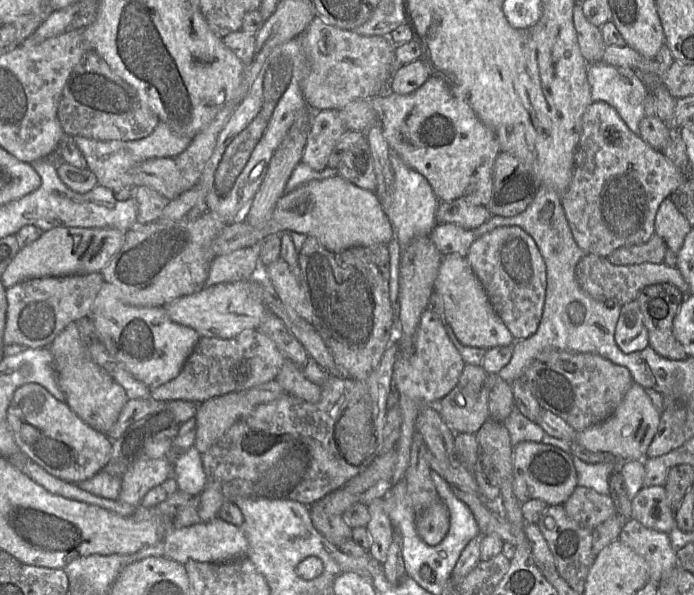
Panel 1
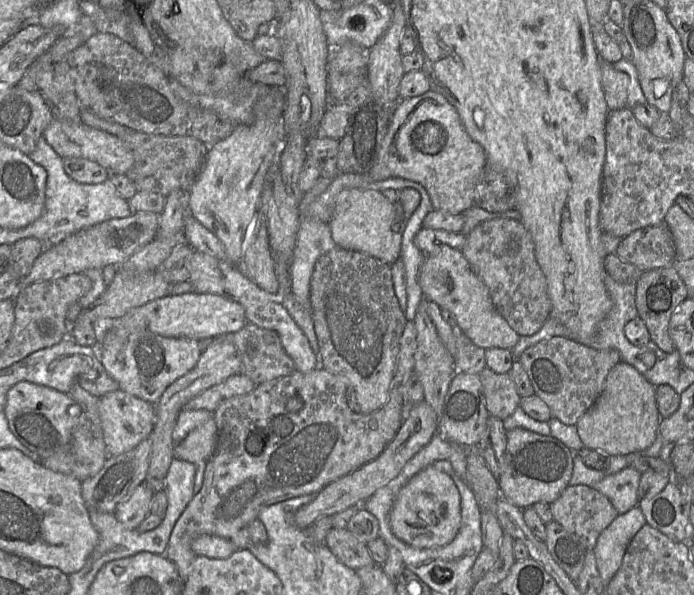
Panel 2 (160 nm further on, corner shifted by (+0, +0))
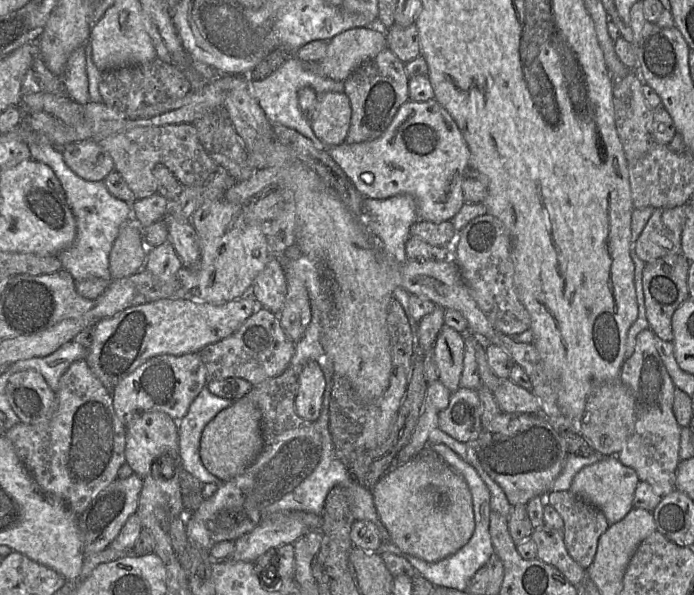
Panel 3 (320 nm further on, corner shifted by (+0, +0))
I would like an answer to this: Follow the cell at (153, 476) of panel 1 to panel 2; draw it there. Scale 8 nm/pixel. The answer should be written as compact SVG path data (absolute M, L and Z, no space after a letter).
M145 484L139 485L134 492L115 509L117 520L129 529L137 529L150 513L154 492Z

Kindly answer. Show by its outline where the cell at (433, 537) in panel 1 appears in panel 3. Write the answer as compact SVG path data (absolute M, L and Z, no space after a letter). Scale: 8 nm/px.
M427 446L417 457L413 458L412 460L404 464L393 466L393 468L389 470L374 486L372 489L372 494L374 496L374 504L379 518L390 534L394 544L403 552L427 562L437 562L453 555L465 544L467 544L474 532L475 520L472 506L472 497L466 482L454 469L448 466L445 462L441 461L429 446Z

